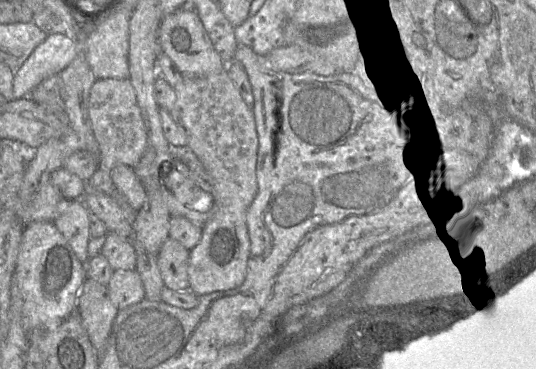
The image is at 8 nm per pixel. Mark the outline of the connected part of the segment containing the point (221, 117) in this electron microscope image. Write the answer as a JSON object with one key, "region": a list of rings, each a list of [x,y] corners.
{"region":[[[228,70],[199,78],[183,78],[174,88],[176,102],[170,115],[184,131],[188,146],[197,155],[213,179],[216,211],[205,223],[198,244],[190,250],[188,261],[189,290],[196,296],[239,287],[245,280],[250,256],[250,239],[246,213],[258,191],[256,165],[258,135],[252,107],[243,100]]]}

